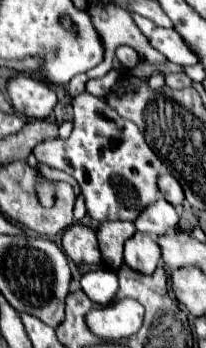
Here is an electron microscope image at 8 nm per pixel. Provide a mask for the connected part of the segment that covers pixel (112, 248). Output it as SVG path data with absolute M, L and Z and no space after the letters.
M115 221L101 223L97 229L99 249L103 255L103 263L109 269L117 269L123 263L123 241L135 233L135 225L131 221Z

